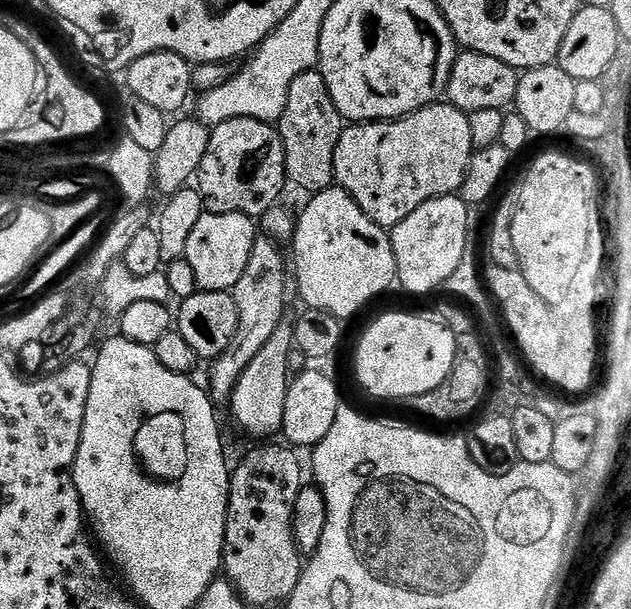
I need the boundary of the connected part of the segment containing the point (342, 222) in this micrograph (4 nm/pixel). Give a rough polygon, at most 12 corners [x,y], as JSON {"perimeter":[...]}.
{"perimeter":[[339,186],[307,199],[294,290],[352,318],[397,281],[389,231]]}

